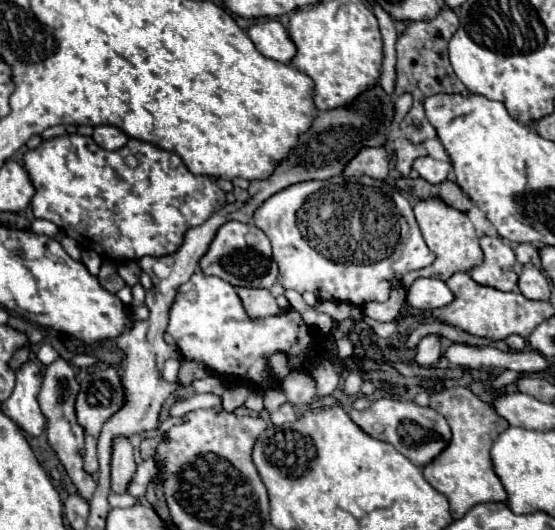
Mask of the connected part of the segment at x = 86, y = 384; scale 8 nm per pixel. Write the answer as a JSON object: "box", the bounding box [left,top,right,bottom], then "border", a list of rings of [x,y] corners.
{"box":[75,367,125,473],"border":[[[109,367],[109,369],[97,371],[97,373],[87,373],[81,379],[81,391],[79,391],[75,409],[77,409],[79,423],[85,429],[85,469],[87,469],[87,473],[95,473],[99,469],[99,463],[97,463],[97,439],[99,439],[101,427],[105,425],[107,419],[111,419],[123,407],[123,403],[125,403],[125,391],[123,391],[121,375],[117,373],[117,369]]]}

